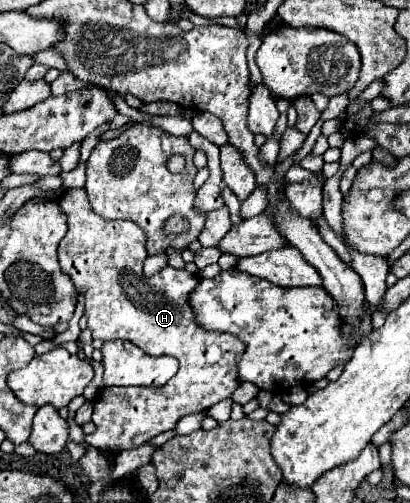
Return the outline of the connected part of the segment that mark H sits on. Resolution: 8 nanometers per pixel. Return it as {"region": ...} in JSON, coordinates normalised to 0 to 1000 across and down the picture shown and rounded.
{"region":[[[171,374],[141,398],[146,417],[166,433],[166,465],[151,477],[141,497],[146,533],[166,545],[195,584],[205,584],[205,628],[215,632],[215,652],[224,656],[224,672],[239,676],[317,676],[356,704],[415,704],[439,720],[434,740],[415,759],[390,771],[376,767],[259,767],[229,795],[224,839],[234,843],[234,859],[210,867],[210,879],[229,891],[249,891],[263,899],[322,895],[366,871],[385,867],[400,855],[420,855],[444,827],[493,819],[498,811],[522,807],[527,799],[561,791],[580,771],[576,724],[590,712],[600,688],[561,664],[541,660],[502,660],[473,636],[468,612],[459,604],[459,581],[468,581],[483,565],[483,553],[454,537],[429,537],[405,529],[385,545],[356,553],[346,545],[346,521],[356,517],[356,461],[337,453],[337,445],[312,437],[249,437],[220,414],[210,398],[210,378]]]}

